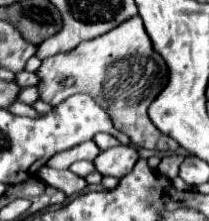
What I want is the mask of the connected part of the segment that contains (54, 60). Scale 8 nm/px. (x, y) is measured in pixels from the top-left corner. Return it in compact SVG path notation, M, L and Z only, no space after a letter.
M133 16L99 38L79 44L71 52L45 58L37 76L41 78L41 98L51 106L61 104L73 94L89 94L111 116L113 126L131 138L133 146L159 152L175 152L179 148L179 144L159 132L147 116L151 100L155 100L155 96L167 86L169 72L165 60L153 50L139 16Z

